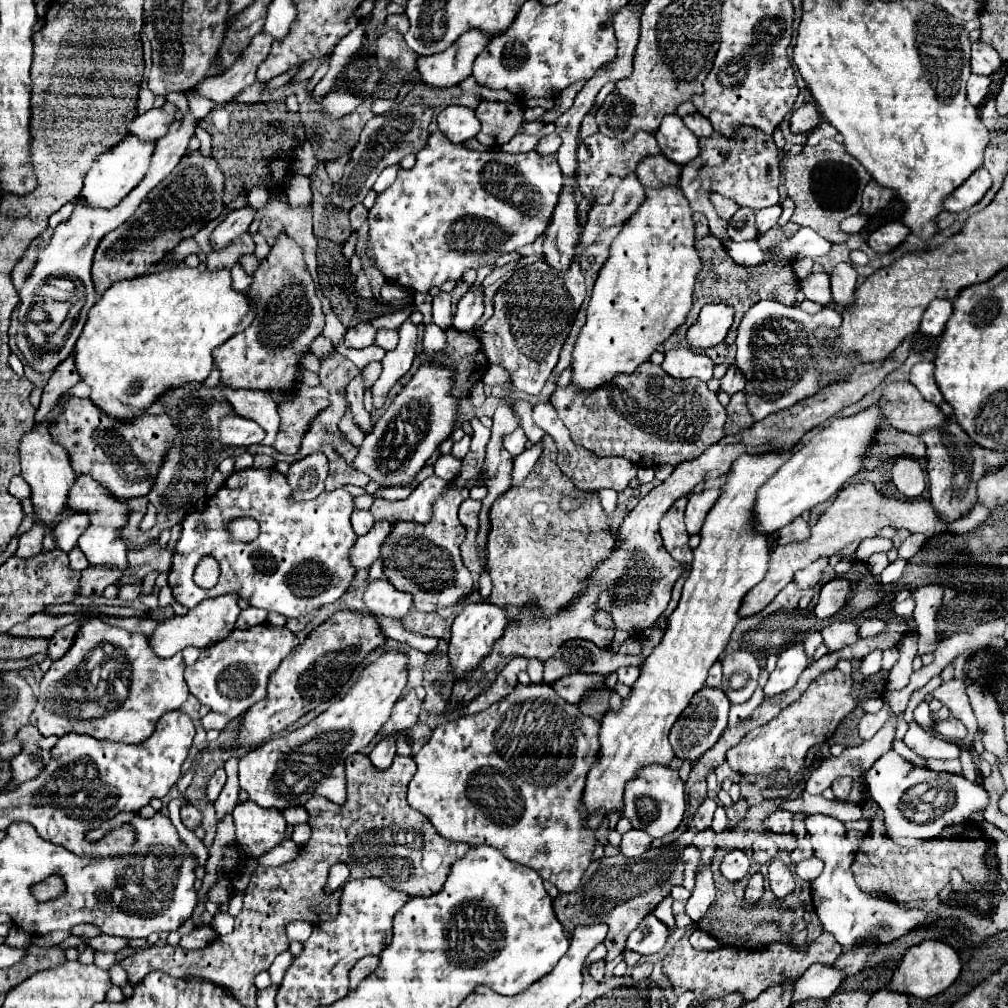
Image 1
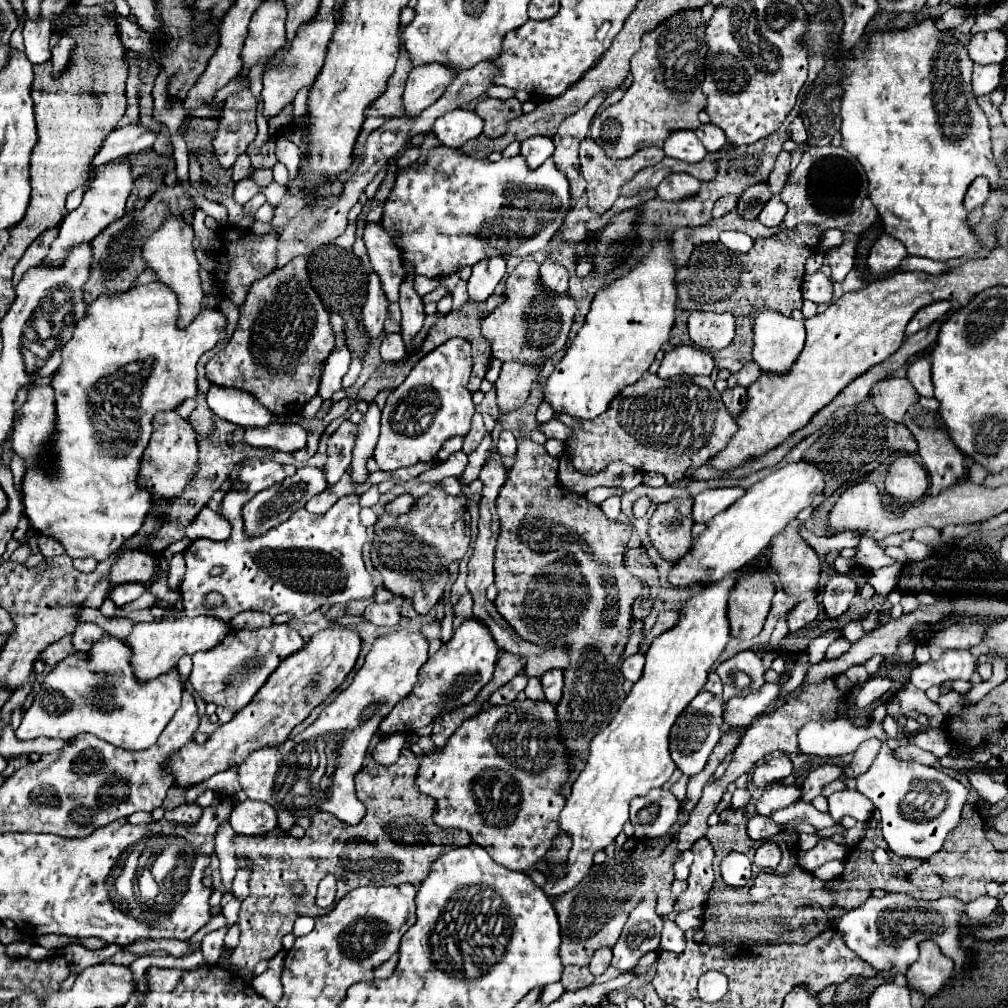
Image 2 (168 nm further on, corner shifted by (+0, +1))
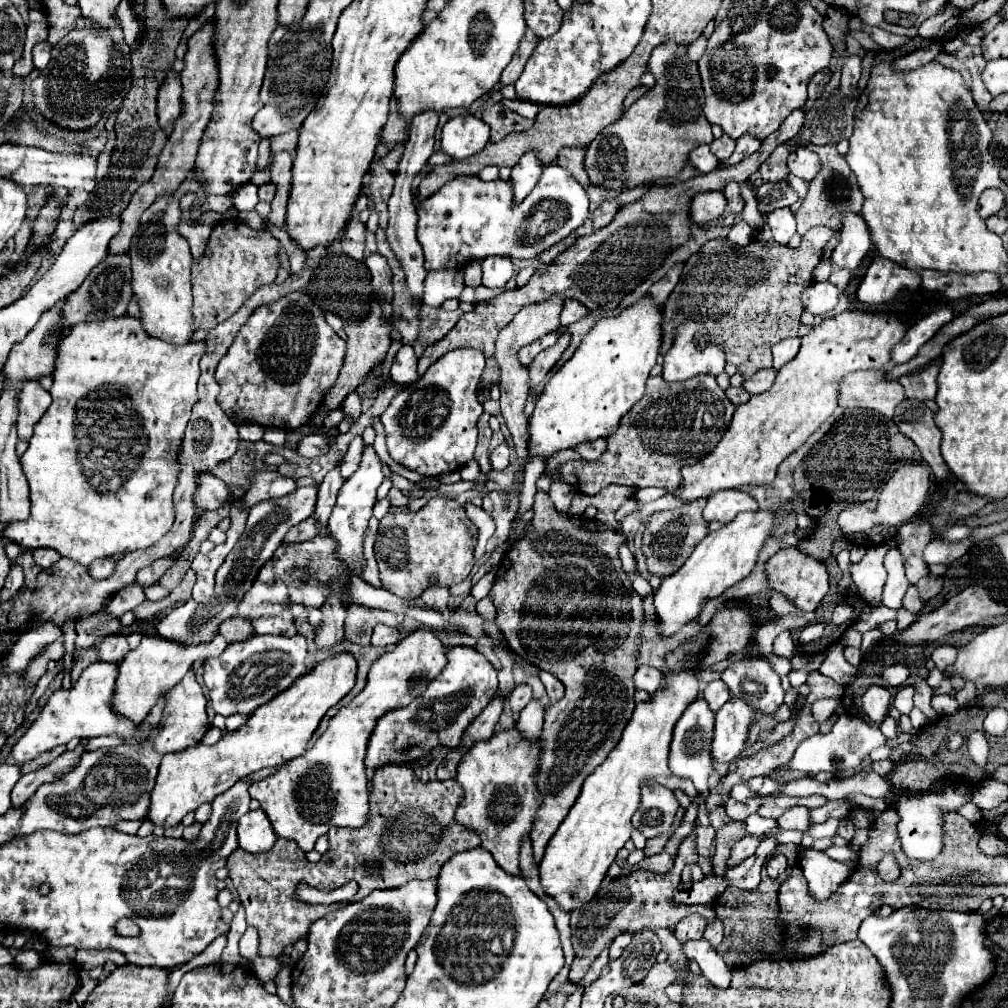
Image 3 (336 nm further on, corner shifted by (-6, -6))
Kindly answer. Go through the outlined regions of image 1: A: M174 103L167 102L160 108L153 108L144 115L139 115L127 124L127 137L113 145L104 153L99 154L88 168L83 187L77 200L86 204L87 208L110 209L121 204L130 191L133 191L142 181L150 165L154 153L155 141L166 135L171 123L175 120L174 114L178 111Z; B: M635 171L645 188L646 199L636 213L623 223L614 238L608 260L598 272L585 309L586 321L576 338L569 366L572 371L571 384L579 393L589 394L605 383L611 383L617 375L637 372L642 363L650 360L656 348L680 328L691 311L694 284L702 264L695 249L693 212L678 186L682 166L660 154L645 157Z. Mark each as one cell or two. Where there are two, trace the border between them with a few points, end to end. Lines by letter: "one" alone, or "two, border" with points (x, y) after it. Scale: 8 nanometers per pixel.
A: two, border (127, 136), (132, 135), (143, 141), (154, 142)
B: two, border (677, 185), (666, 184), (657, 188), (645, 188)

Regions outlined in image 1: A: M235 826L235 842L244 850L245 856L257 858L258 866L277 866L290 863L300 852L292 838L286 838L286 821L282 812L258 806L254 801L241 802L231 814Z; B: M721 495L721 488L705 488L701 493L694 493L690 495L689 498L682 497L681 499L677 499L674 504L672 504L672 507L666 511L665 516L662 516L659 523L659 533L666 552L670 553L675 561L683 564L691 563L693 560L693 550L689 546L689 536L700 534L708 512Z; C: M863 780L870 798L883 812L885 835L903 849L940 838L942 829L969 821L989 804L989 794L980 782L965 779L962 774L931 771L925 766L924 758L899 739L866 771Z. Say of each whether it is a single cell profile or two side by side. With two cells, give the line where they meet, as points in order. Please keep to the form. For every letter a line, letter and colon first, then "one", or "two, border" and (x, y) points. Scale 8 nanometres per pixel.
A: two, border (285, 838), (270, 848), (256, 857)
B: two, border (689, 498), (684, 510), (684, 525), (689, 535)
C: two, border (891, 748), (911, 762), (924, 766)

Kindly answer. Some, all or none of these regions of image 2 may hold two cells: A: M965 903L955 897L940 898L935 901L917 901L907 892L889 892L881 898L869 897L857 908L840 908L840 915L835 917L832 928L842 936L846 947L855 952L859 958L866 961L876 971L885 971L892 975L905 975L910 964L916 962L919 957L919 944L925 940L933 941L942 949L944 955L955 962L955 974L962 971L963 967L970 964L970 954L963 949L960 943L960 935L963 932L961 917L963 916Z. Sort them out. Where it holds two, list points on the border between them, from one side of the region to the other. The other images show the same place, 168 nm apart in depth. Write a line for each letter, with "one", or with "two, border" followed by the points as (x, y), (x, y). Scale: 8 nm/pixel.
A: one

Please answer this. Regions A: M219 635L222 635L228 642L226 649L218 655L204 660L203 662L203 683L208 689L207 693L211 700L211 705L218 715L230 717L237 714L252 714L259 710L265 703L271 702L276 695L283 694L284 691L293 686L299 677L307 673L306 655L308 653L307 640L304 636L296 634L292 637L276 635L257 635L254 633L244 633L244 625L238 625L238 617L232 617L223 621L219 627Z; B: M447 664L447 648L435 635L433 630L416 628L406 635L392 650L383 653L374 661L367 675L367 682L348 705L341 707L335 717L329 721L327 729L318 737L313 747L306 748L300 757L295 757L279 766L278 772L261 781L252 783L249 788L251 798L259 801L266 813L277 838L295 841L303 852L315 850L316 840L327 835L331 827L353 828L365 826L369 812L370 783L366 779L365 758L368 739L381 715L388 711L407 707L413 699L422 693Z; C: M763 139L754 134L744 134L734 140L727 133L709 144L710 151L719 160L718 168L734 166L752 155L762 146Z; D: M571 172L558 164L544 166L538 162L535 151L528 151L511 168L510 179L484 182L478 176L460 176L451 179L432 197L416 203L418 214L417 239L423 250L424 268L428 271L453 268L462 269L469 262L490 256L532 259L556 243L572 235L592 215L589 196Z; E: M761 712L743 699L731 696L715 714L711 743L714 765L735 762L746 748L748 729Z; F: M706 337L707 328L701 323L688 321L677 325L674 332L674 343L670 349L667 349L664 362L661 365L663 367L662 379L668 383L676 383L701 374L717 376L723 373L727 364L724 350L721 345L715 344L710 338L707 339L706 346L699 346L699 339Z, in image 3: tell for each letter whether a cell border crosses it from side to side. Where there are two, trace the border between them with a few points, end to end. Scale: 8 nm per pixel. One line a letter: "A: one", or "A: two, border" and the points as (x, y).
A: two, border (255, 634), (243, 640), (228, 643)
B: one
C: two, border (736, 140), (731, 154), (724, 160), (719, 161)
D: two, border (544, 166), (534, 187), (518, 203), (512, 201), (509, 179)
E: one
F: one

